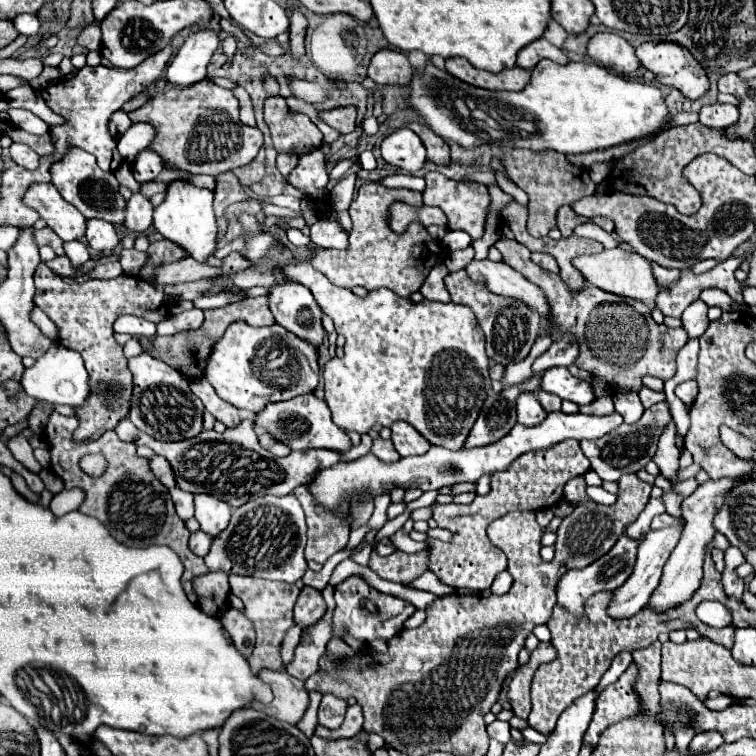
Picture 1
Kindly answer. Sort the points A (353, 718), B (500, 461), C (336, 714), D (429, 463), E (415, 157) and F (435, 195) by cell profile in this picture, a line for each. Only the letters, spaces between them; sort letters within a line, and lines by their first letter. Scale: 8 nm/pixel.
A
B D
C
E
F

